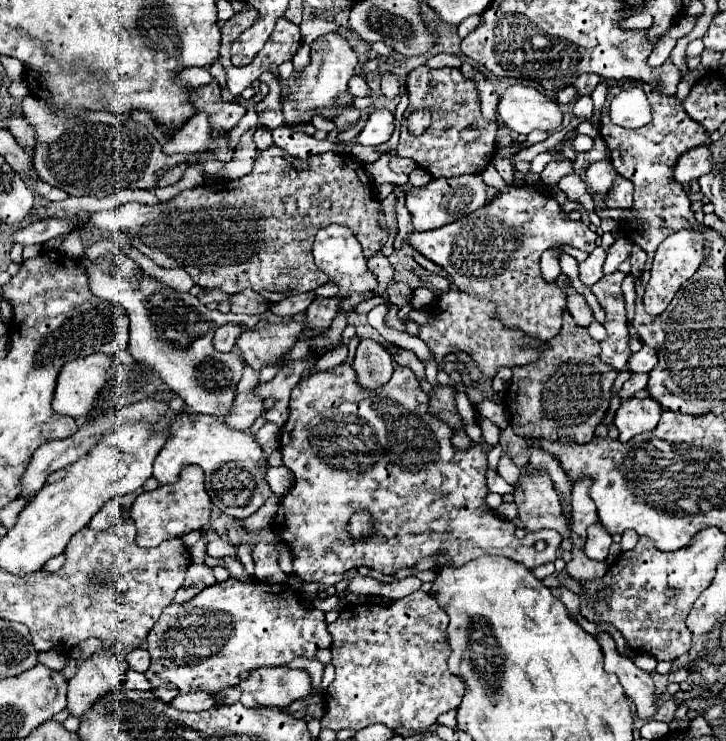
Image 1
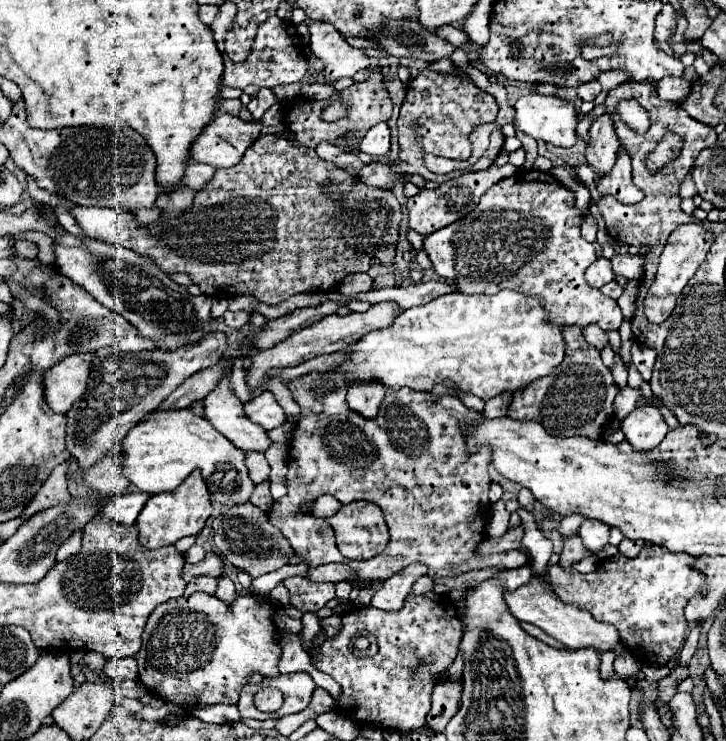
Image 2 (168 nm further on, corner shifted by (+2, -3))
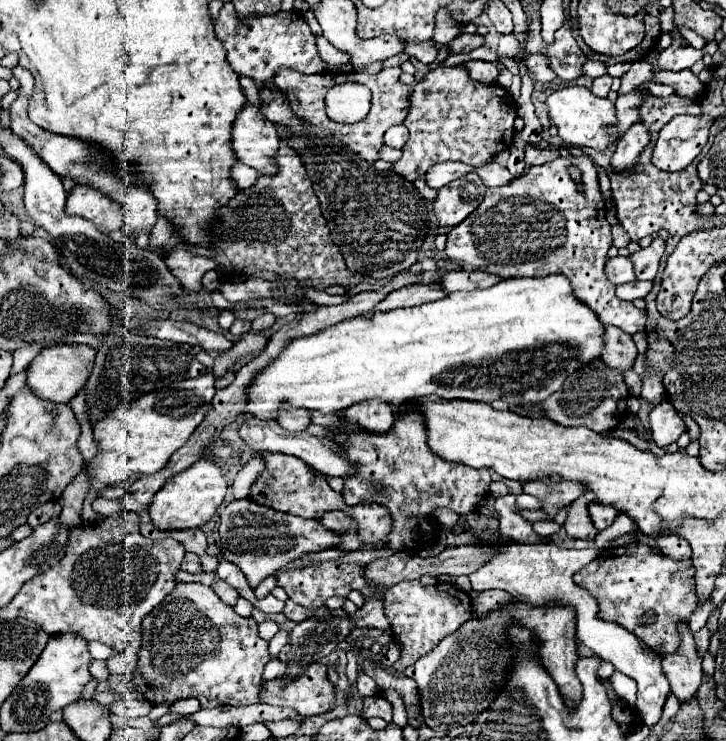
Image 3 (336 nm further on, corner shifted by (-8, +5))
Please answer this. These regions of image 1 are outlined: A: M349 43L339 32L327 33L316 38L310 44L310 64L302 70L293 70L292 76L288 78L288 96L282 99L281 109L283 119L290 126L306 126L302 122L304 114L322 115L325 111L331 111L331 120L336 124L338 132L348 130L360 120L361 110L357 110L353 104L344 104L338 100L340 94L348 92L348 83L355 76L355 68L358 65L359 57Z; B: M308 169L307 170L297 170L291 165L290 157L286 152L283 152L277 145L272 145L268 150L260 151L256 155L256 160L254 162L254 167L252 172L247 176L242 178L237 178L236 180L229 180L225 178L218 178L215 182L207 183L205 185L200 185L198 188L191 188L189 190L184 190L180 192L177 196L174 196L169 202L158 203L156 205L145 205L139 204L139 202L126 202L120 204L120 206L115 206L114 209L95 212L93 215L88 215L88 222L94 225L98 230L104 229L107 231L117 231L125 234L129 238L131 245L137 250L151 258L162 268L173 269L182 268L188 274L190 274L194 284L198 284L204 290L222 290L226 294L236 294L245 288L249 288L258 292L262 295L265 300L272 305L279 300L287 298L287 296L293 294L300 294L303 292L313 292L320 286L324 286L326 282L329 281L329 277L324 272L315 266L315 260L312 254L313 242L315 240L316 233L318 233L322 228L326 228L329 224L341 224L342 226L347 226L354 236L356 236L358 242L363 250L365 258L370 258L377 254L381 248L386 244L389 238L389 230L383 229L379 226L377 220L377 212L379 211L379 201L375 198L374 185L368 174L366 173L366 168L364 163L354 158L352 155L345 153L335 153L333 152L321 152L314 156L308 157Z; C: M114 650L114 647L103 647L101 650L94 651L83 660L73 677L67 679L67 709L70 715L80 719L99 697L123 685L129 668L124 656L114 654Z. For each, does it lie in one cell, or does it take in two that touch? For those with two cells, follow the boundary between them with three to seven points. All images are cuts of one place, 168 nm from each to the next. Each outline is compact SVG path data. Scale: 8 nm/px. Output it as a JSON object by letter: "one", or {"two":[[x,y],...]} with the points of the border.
{"A":"one","B":"one","C":"one"}

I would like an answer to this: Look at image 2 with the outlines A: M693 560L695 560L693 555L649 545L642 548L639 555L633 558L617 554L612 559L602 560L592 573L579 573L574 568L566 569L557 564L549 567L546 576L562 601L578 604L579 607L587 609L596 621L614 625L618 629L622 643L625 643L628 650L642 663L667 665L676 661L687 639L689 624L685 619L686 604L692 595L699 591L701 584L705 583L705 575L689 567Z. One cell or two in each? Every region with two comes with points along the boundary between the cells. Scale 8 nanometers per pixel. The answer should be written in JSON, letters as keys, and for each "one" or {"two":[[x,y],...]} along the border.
{"A":"one"}

